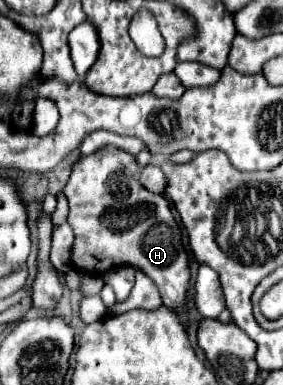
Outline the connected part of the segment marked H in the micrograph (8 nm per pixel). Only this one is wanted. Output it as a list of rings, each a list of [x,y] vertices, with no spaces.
[[[103,147],[97,153],[83,155],[77,159],[77,163],[73,165],[71,179],[63,189],[69,199],[67,223],[75,231],[75,241],[71,247],[71,265],[91,275],[107,273],[109,269],[119,265],[131,265],[143,271],[157,285],[165,307],[179,311],[183,307],[189,283],[189,257],[183,247],[183,231],[175,223],[167,199],[141,187],[139,173],[141,167],[137,165],[135,157],[117,147]]]

